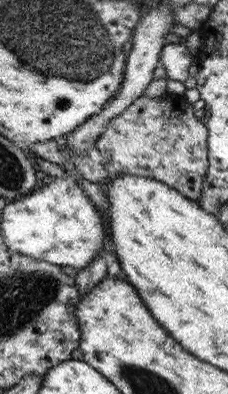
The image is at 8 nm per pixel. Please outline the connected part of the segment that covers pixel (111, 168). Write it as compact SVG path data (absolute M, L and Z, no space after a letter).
M172 91L161 97L136 98L119 116L111 118L95 141L94 146L101 155L100 163L112 176L147 176L177 190L189 200L197 200L201 196L201 181L207 171L207 130L204 121L197 119L193 112L193 106Z

